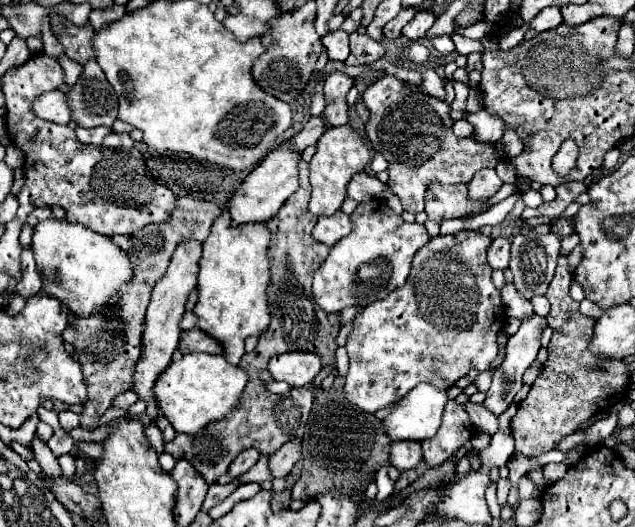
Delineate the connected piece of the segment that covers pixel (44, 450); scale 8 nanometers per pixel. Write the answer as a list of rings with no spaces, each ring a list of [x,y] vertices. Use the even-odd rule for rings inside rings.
[[[35,436],[33,442],[31,442],[31,450],[33,450],[35,460],[39,462],[41,470],[43,470],[49,478],[59,478],[61,466],[59,466],[59,462],[57,462],[57,458],[53,456],[53,452],[49,450],[47,442],[43,442],[39,436]]]

